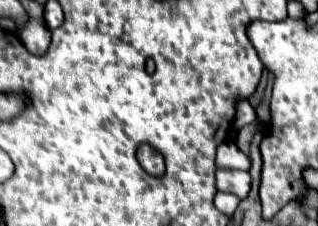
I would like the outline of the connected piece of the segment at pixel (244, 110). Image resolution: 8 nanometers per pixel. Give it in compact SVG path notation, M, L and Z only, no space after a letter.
M239 99L237 101L237 109L235 109L235 129L241 129L243 125L249 125L257 121L257 115L255 115L255 109L249 105L247 99Z

